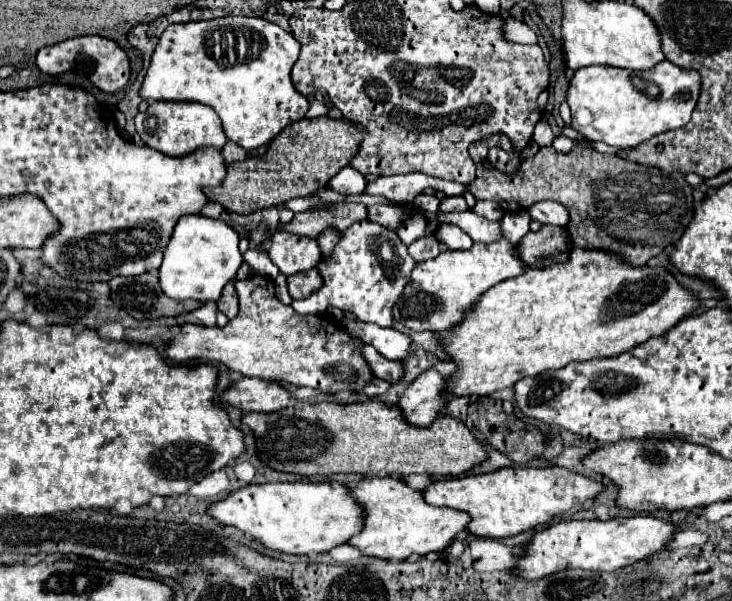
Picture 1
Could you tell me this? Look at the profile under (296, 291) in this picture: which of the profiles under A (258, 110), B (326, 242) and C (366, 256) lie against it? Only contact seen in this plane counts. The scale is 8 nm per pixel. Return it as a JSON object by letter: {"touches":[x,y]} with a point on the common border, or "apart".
{"A":"apart","B":"apart","C":{"touches":[316,288]}}

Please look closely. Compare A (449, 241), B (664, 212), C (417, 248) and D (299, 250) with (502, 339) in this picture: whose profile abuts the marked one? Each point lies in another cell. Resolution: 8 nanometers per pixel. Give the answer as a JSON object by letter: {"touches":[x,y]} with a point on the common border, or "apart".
{"A":"apart","B":{"touches":[611,254]},"C":"apart","D":"apart"}

